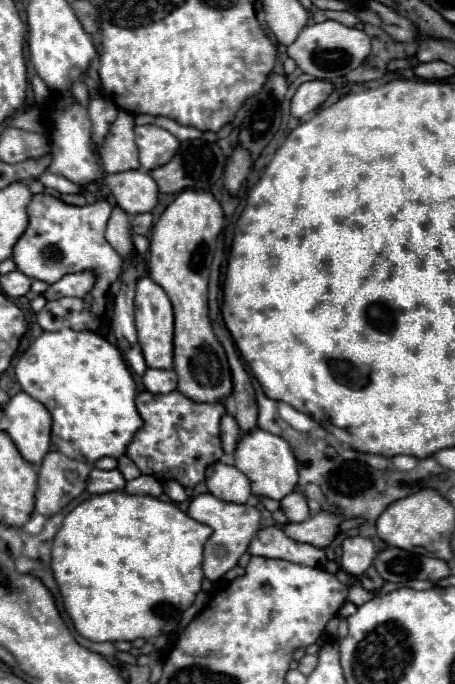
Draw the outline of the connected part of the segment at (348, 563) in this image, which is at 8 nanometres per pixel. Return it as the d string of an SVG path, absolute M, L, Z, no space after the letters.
M351 536L343 540L343 556L341 556L341 566L353 576L361 576L375 560L377 552L375 546L369 538L363 536Z

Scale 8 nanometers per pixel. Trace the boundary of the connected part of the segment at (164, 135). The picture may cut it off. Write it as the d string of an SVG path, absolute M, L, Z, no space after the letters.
M157 124L137 126L135 142L139 148L139 162L143 170L153 170L167 164L179 148L179 140Z

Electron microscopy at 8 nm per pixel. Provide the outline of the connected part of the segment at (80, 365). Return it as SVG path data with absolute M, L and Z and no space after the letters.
M43 332L19 358L15 376L21 390L51 412L51 442L73 460L93 464L105 456L119 458L143 426L135 408L135 382L121 352L95 332Z

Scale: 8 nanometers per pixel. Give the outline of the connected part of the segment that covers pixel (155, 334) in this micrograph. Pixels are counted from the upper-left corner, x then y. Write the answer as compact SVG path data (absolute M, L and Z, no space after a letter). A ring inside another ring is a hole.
M149 276L139 278L135 294L135 324L139 344L149 368L173 368L173 308L169 296Z

